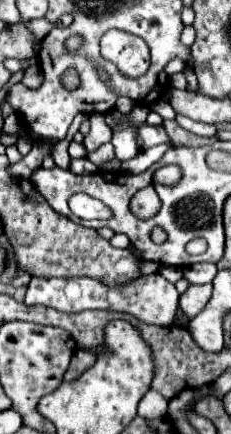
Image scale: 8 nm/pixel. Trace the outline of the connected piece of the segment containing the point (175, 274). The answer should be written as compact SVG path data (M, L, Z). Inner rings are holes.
M163 265L163 267L159 269L159 273L161 273L167 281L171 281L171 283L176 283L183 277L183 270L180 267L169 267L169 265Z

